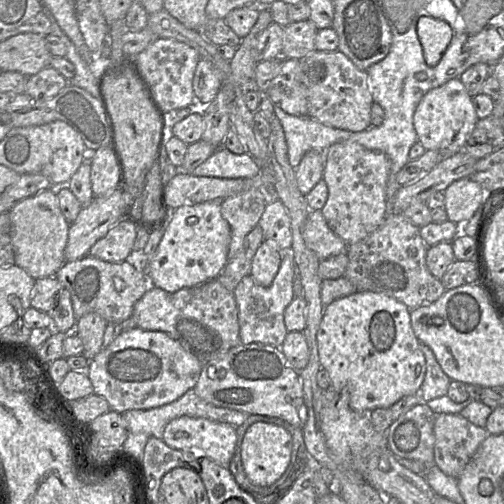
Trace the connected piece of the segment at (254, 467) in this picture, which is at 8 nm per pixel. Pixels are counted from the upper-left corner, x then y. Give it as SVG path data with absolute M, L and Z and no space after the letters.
M256 422L246 431L241 450L244 471L251 483L267 487L286 471L292 453L292 437L283 427Z

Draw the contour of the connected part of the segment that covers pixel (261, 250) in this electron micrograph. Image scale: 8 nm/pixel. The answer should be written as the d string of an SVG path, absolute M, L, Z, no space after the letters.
M264 239L256 250L251 264L250 276L260 286L268 287L273 282L282 259L281 251L274 240Z

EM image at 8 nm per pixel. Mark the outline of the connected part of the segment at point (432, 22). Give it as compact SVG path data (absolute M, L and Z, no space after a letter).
M422 16L418 20L417 33L426 64L435 67L450 44L453 29L444 20Z

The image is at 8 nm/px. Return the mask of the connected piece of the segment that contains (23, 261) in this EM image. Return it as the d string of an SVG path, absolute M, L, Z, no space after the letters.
M47 189L35 196L15 203L9 211L11 239L15 265L26 271L34 280L55 277L66 263L64 250L70 224L60 211L56 189Z

